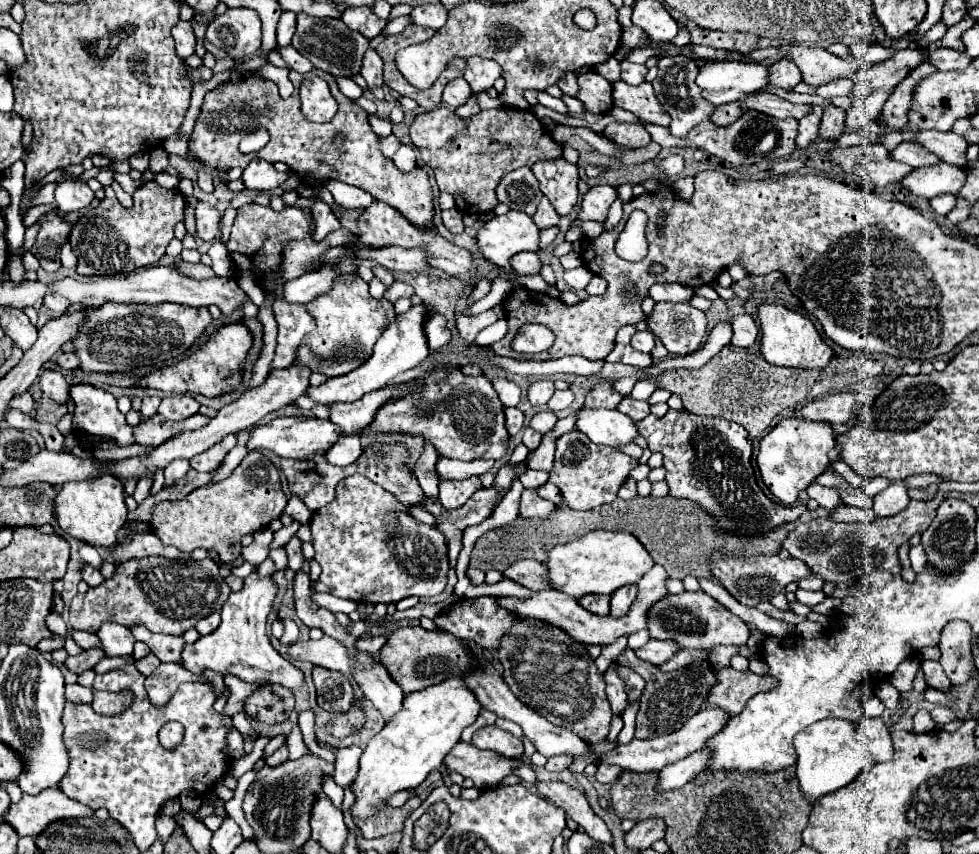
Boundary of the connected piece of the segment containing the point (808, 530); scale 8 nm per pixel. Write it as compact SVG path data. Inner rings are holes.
M940 495L932 501L910 499L910 505L904 511L892 517L876 519L872 523L834 523L828 517L816 517L808 523L798 525L784 541L784 549L792 557L804 561L824 581L832 581L832 583L844 581L852 585L860 577L876 569L900 573L902 571L898 559L900 545L908 543L916 533L924 533L924 529L928 529L928 525L936 515L938 505L940 505Z

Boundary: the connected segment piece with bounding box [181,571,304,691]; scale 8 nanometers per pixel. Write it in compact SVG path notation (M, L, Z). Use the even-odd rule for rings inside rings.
M252 571L244 579L244 587L236 593L230 593L228 601L224 603L220 627L214 633L204 635L196 643L184 647L184 653L181 654L184 667L192 673L200 673L202 669L208 667L222 675L234 673L242 681L258 683L260 687L278 683L290 691L298 691L304 683L304 673L274 649L266 629L276 593L278 593L278 585L274 581L274 575L266 575L260 579L258 571Z

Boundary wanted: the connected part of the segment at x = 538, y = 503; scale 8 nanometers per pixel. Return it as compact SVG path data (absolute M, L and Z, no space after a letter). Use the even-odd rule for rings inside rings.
M524 489L522 501L520 501L520 515L522 517L550 517L556 513L556 505L552 501L546 501L536 495L534 489Z

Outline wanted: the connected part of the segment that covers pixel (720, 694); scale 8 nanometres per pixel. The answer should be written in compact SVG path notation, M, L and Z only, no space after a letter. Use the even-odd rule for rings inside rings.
M722 669L720 681L708 693L708 707L722 709L728 717L738 715L748 701L756 693L772 691L778 683L770 675L756 675L752 671L736 671L736 669Z

